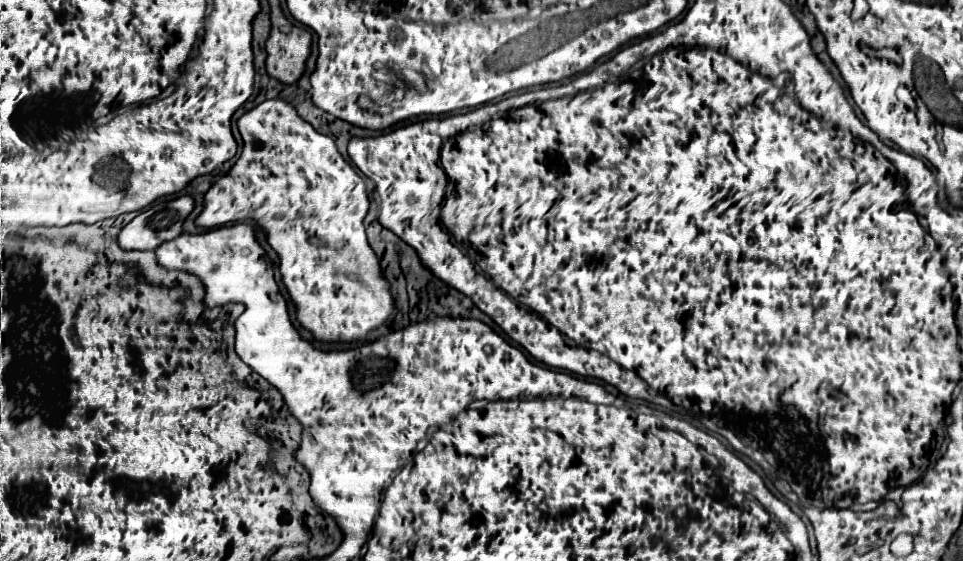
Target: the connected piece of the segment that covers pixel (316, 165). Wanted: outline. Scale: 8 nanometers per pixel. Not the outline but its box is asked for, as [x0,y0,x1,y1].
[196,100,394,342]

